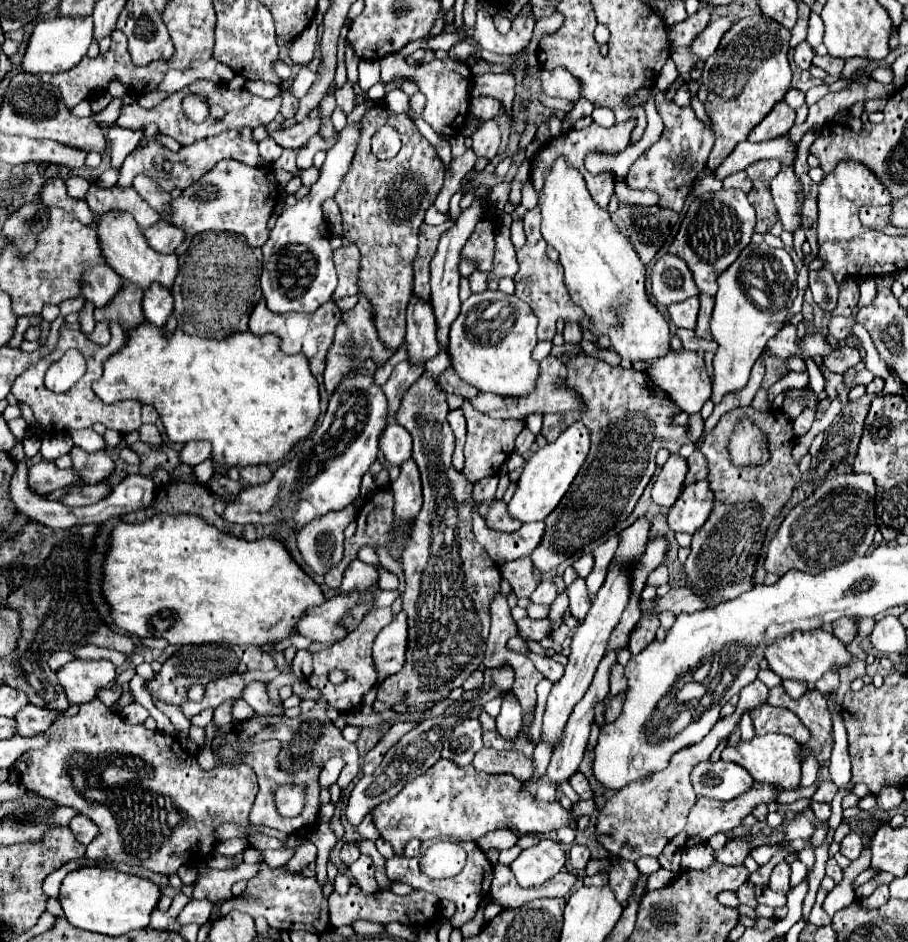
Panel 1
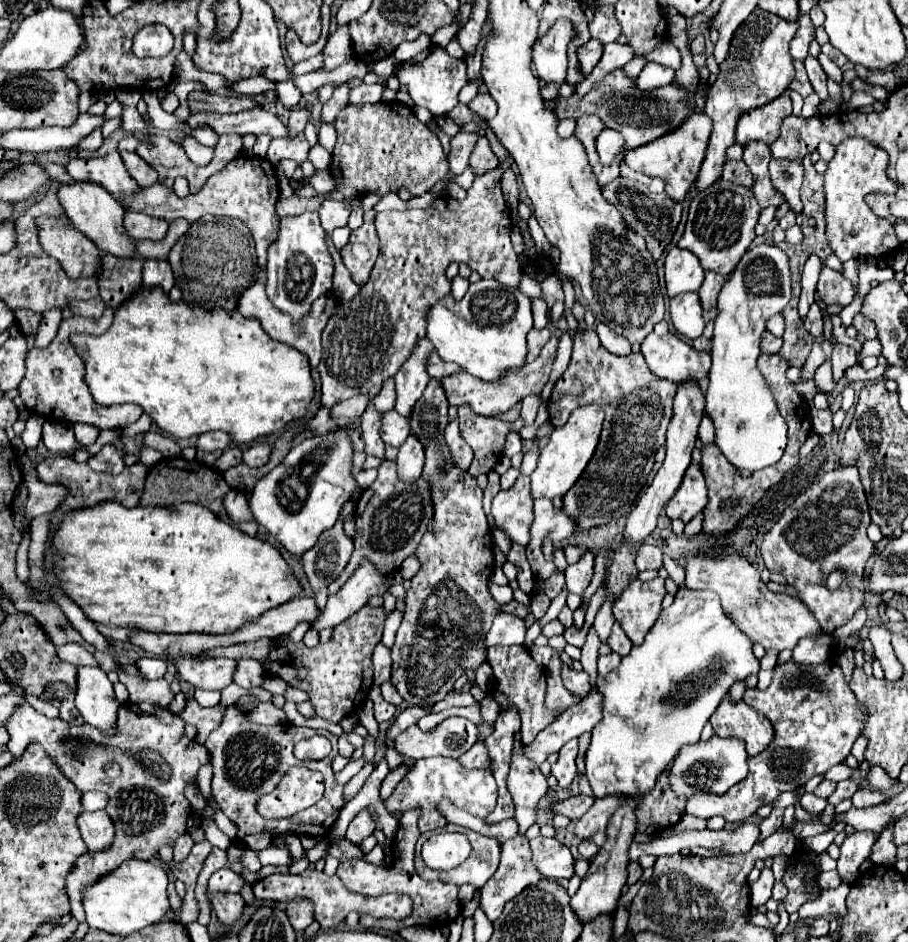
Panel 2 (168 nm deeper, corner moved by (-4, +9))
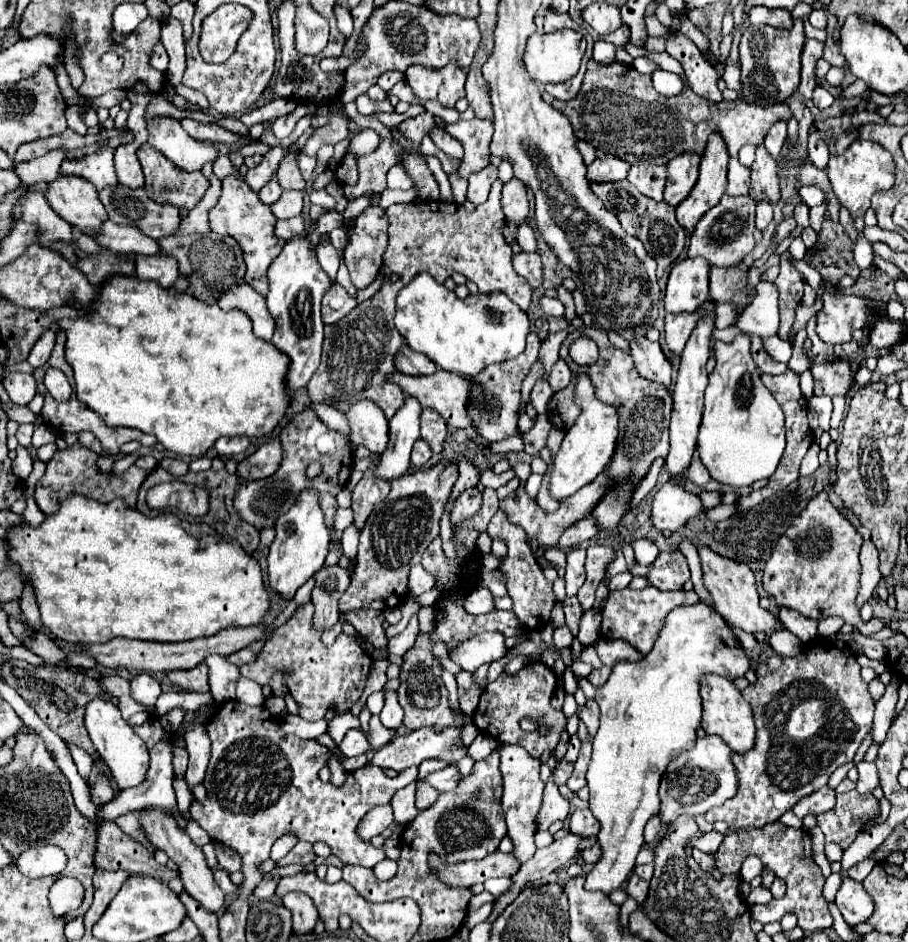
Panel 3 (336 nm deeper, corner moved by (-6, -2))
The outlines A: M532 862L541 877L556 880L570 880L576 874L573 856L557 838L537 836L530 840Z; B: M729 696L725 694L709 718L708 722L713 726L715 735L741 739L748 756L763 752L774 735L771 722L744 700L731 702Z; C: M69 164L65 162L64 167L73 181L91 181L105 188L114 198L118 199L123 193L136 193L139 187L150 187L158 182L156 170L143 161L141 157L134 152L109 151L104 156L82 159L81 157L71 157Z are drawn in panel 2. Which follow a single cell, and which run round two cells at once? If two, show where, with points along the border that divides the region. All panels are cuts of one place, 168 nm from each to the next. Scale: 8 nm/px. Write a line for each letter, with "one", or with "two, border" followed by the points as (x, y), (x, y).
A: one
B: one
C: two, border (120, 153), (120, 158), (126, 171), (140, 186)

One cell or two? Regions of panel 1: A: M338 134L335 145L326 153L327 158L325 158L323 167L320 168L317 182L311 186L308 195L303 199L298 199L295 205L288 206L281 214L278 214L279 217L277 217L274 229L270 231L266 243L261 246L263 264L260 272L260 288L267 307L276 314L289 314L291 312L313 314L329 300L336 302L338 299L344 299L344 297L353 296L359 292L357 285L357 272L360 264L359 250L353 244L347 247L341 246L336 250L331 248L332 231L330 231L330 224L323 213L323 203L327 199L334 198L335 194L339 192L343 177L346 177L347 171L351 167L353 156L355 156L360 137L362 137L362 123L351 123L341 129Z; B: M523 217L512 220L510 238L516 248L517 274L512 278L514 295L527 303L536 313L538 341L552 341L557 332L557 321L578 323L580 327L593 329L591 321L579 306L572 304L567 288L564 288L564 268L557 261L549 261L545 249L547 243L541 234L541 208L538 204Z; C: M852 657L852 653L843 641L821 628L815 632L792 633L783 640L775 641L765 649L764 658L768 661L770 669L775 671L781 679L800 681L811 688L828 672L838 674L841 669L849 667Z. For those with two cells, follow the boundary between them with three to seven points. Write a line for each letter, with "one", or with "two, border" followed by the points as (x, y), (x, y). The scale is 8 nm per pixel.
A: two, border (334, 250), (333, 264), (337, 282), (331, 295), (332, 299)
B: two, border (522, 219), (526, 239), (516, 250)
C: one

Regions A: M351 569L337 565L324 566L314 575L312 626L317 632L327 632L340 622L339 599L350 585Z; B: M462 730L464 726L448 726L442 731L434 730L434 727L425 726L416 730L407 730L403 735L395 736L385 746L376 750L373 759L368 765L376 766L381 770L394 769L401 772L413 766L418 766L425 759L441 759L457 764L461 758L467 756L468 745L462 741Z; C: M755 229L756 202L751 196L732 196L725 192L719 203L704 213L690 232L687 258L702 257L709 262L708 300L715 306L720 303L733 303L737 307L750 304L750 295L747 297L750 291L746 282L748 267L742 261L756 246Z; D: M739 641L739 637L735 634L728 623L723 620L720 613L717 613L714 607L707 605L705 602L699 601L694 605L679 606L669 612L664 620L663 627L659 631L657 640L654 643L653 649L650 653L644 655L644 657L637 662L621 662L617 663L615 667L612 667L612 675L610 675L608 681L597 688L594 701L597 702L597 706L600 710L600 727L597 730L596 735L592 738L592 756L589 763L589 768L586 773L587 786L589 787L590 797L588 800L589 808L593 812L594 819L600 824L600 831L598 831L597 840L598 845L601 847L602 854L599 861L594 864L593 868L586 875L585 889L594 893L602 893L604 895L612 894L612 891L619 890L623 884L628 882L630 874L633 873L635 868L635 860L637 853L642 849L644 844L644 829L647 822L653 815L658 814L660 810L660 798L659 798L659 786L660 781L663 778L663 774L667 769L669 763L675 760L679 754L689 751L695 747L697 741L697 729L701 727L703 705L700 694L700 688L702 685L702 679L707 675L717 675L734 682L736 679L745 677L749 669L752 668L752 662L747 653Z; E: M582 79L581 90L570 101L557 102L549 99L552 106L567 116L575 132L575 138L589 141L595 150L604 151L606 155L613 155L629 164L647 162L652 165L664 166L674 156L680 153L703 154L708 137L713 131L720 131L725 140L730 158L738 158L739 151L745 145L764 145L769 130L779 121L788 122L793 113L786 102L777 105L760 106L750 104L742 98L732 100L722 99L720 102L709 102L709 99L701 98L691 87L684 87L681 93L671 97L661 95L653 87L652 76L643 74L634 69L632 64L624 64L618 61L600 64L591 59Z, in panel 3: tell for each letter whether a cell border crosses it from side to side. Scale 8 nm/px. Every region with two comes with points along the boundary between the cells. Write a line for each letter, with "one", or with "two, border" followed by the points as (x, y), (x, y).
A: one
B: one
C: two, border (742, 262), (730, 267), (710, 267)
D: one
E: one

